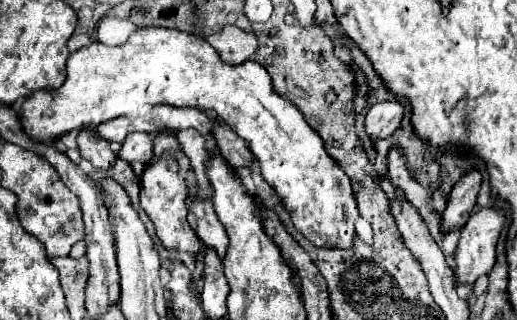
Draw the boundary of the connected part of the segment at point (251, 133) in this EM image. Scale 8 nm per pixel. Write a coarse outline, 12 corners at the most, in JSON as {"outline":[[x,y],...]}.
{"outline":[[140,28],[18,108],[52,146],[218,116],[312,244],[350,248],[350,178],[262,64]]}

